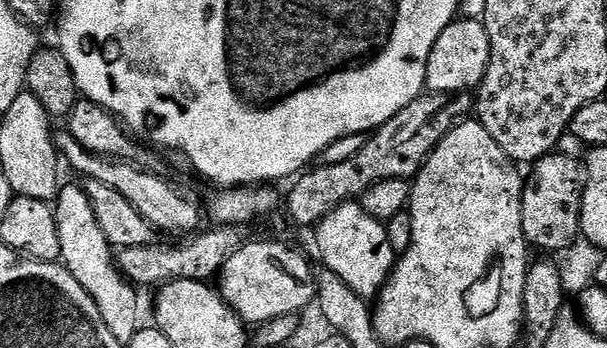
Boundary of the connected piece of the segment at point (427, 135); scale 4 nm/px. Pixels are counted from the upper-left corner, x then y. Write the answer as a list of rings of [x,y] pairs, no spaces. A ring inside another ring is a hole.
[[[423,93],[421,98],[412,100],[408,108],[396,112],[392,120],[373,131],[364,148],[360,148],[360,152],[356,152],[352,160],[344,160],[344,164],[331,166],[318,164],[307,169],[293,183],[295,186],[291,188],[290,195],[287,198],[285,195],[284,210],[290,213],[290,218],[296,225],[314,228],[328,216],[328,212],[340,208],[340,204],[345,202],[361,199],[362,194],[368,192],[372,184],[380,184],[380,180],[413,179],[430,158],[430,153],[448,136],[450,129],[469,119],[475,106],[475,99],[469,93]]]

